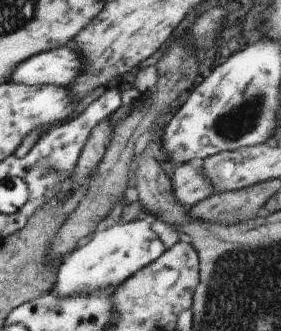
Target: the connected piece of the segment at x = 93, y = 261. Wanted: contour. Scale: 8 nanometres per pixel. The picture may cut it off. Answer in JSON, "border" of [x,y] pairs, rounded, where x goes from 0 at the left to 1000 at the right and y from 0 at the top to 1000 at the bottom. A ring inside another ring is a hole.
{"border":[[[534,668],[427,671],[406,692],[338,701],[302,740],[274,746],[224,782],[185,885],[199,897],[238,900],[413,870],[555,789],[587,758],[591,746],[569,728],[569,716],[541,698]]]}

